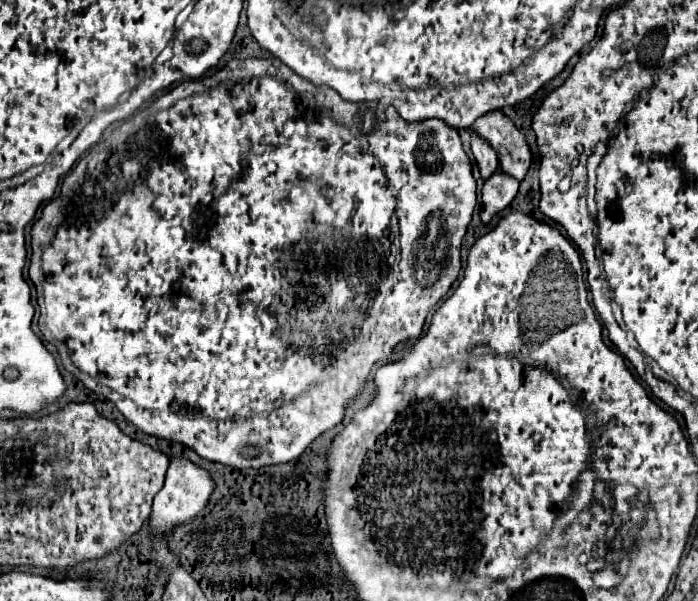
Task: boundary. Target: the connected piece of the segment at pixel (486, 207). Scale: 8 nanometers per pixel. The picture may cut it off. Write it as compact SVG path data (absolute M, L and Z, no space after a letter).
M499 170L495 174L491 174L491 178L485 180L483 190L481 190L483 224L489 224L503 208L507 208L511 204L511 200L517 194L517 188L519 188L519 182Z

